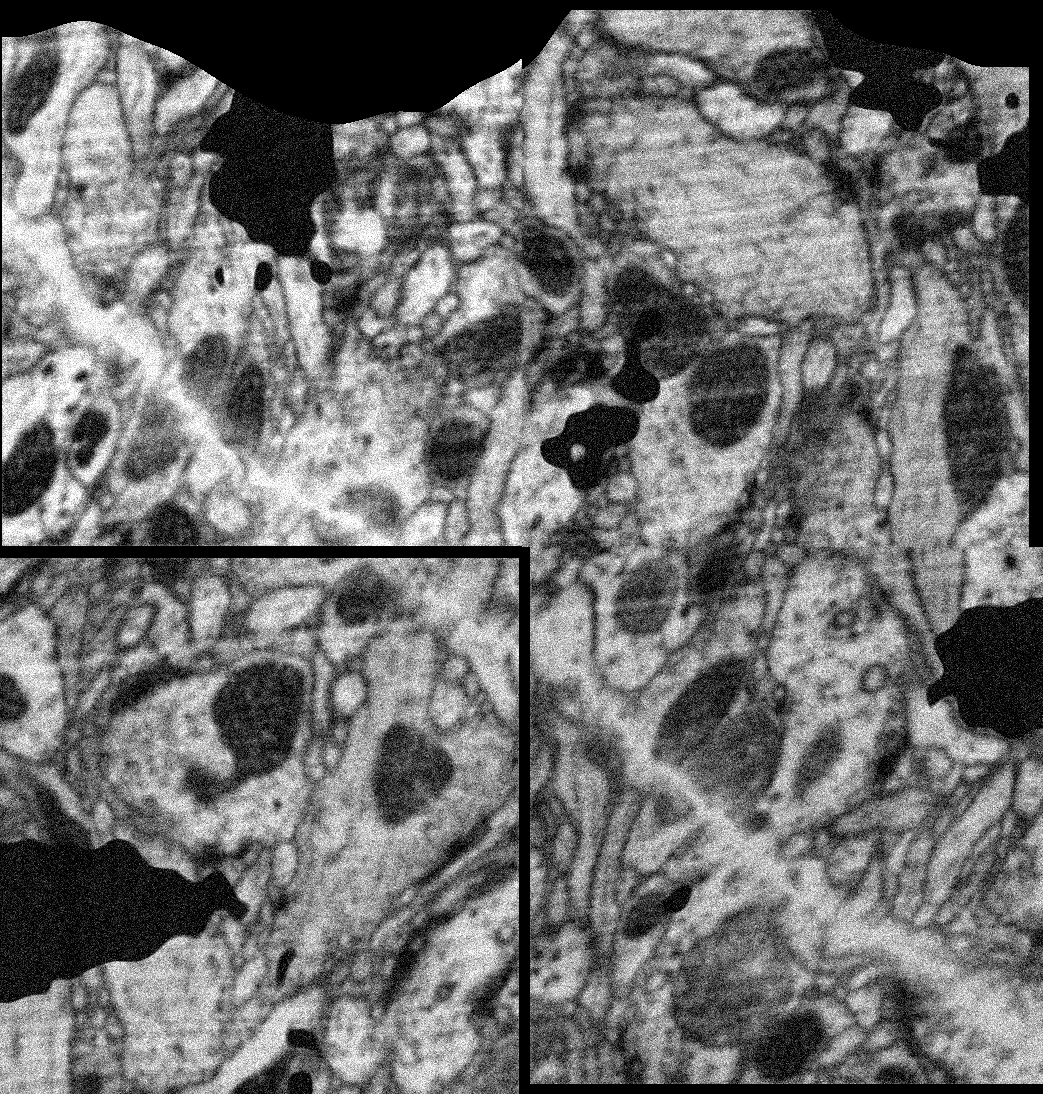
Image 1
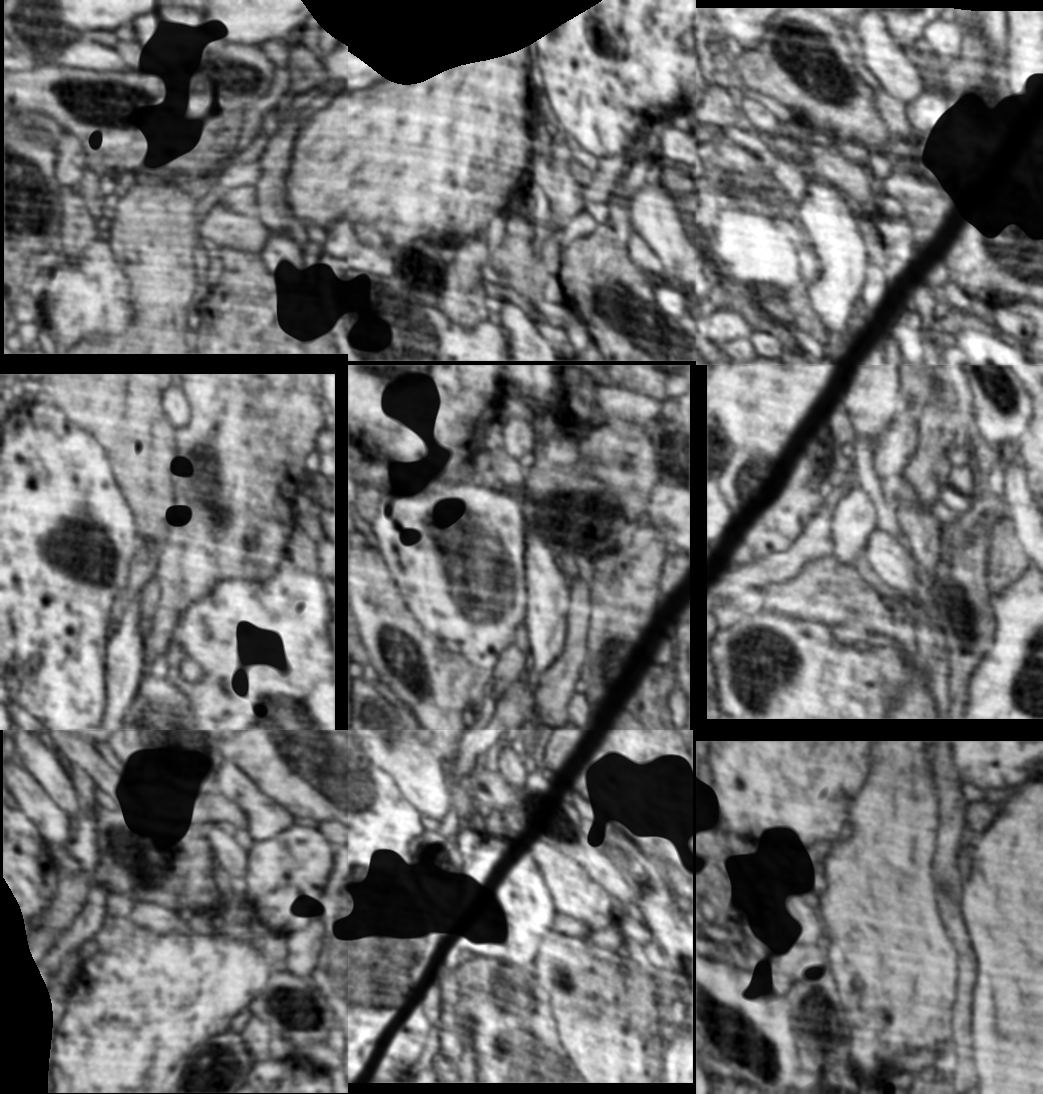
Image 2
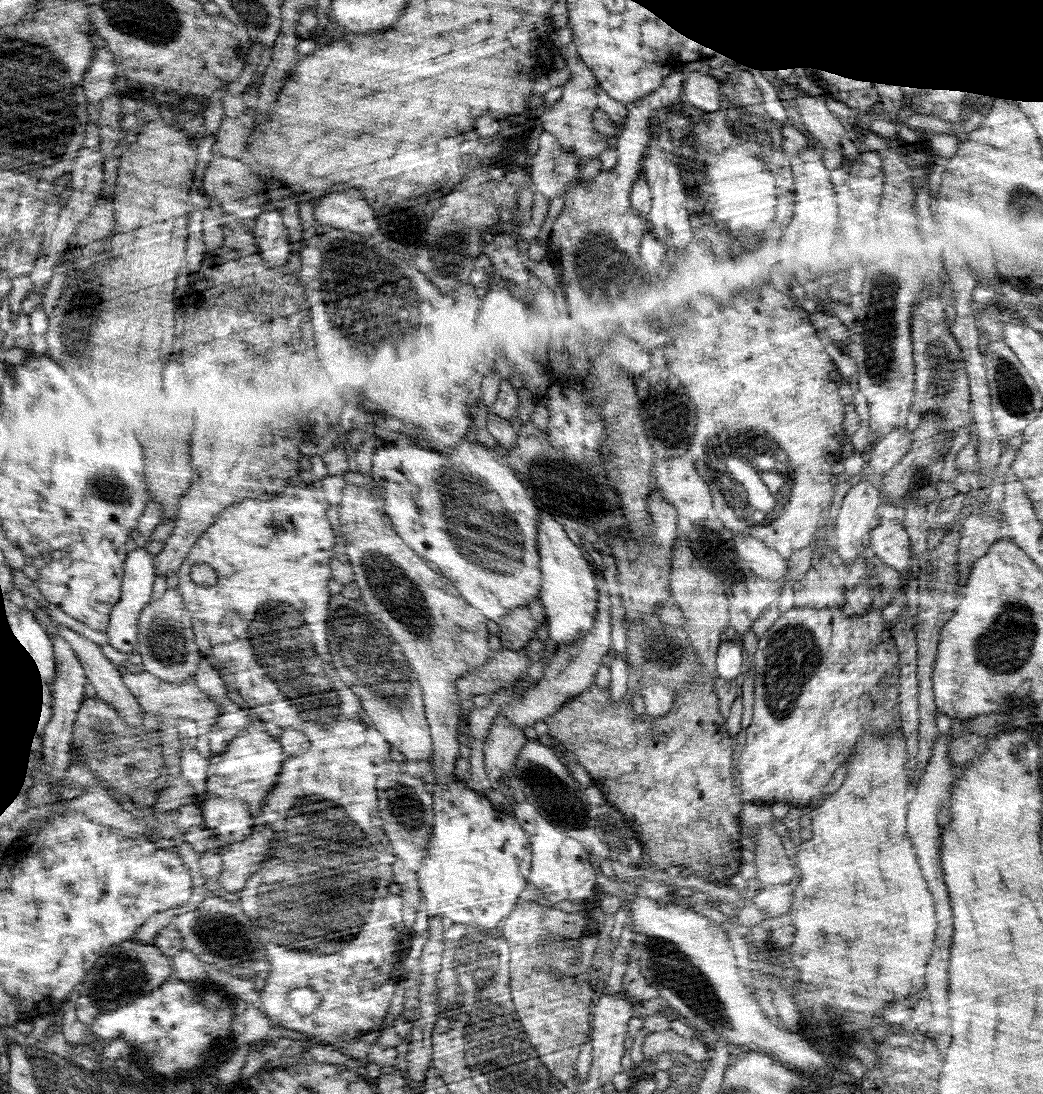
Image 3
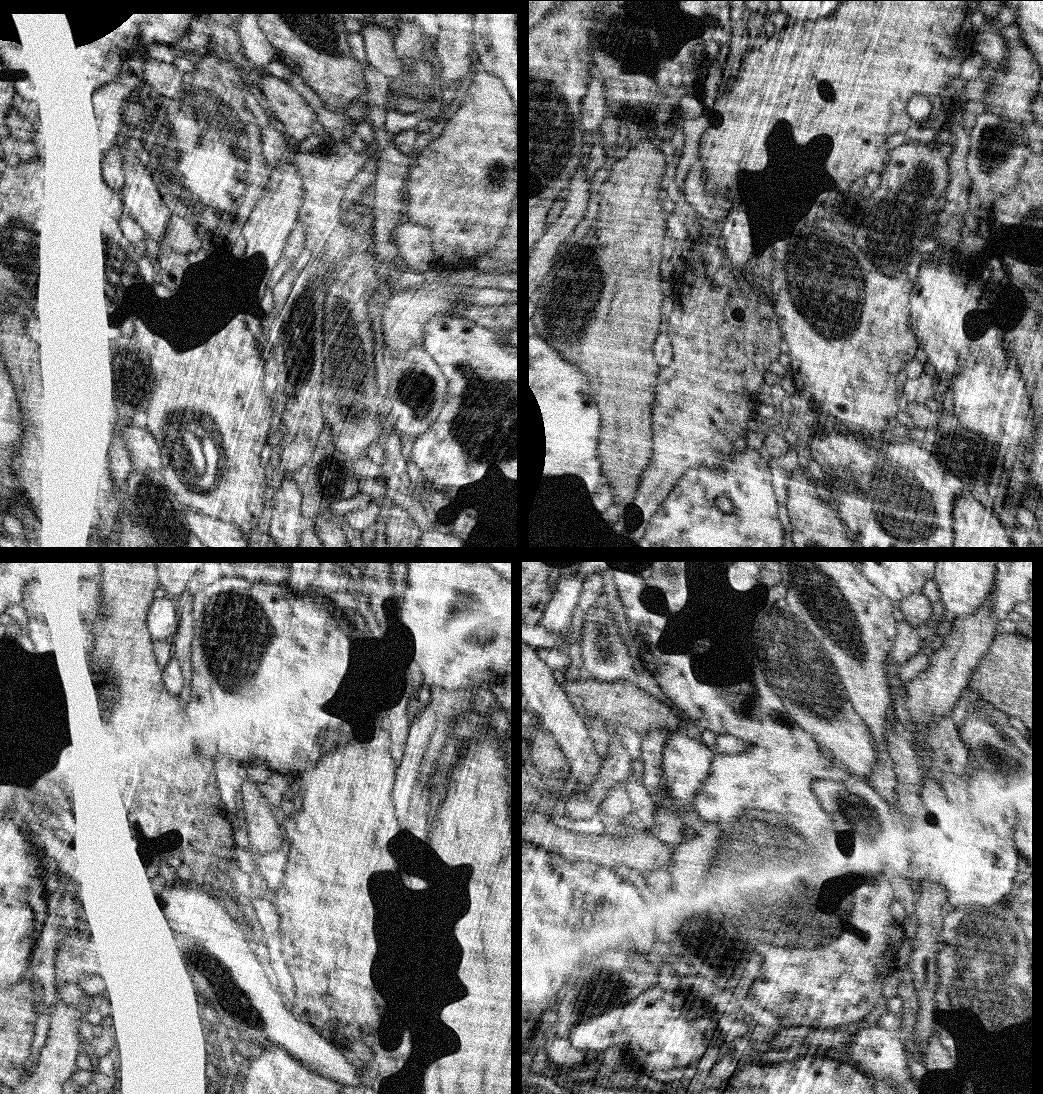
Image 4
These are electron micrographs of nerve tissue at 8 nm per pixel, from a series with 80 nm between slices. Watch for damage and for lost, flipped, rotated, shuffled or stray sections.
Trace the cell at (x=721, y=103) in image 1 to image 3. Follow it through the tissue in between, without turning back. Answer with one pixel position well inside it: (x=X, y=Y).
(x=359, y=8)

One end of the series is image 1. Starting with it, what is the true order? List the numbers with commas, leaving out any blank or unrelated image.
1, 4, 3, 2

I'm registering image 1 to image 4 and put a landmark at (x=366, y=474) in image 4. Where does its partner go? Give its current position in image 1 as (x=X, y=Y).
(x=124, y=522)

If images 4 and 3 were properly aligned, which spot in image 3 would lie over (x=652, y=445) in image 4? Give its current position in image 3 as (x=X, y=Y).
(x=190, y=477)

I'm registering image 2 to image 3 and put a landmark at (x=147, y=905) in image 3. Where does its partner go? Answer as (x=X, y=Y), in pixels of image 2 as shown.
(x=227, y=998)

